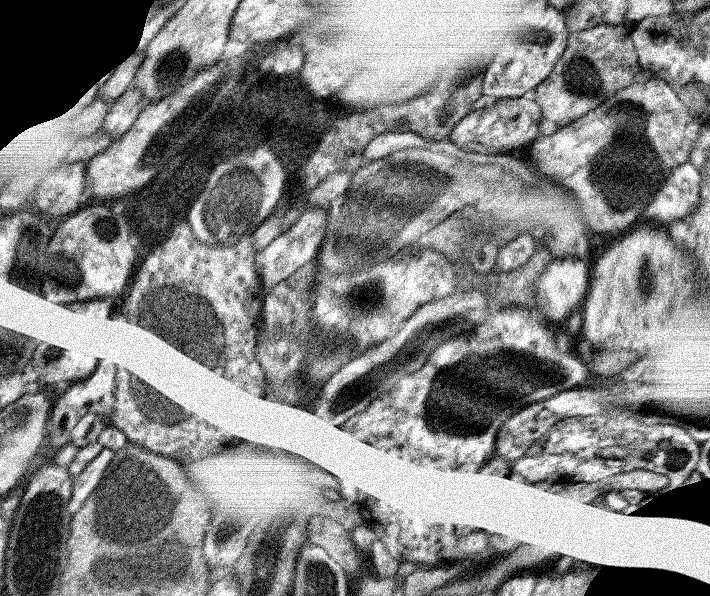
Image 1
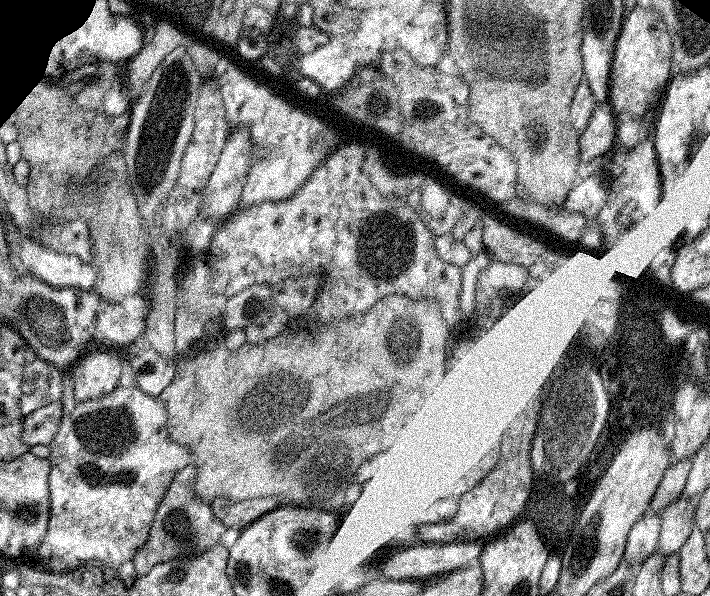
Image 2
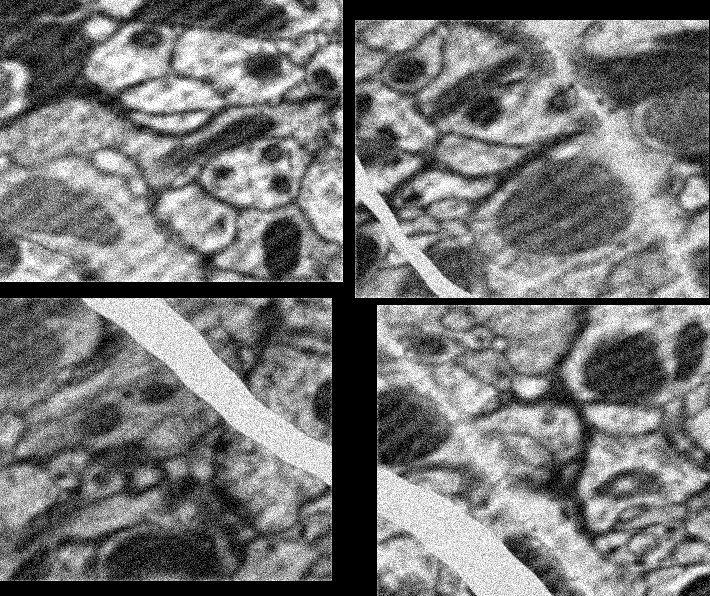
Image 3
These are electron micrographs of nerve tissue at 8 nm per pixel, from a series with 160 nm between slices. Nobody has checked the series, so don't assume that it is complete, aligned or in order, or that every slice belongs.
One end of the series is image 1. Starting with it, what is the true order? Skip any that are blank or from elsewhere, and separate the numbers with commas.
1, 3, 2

